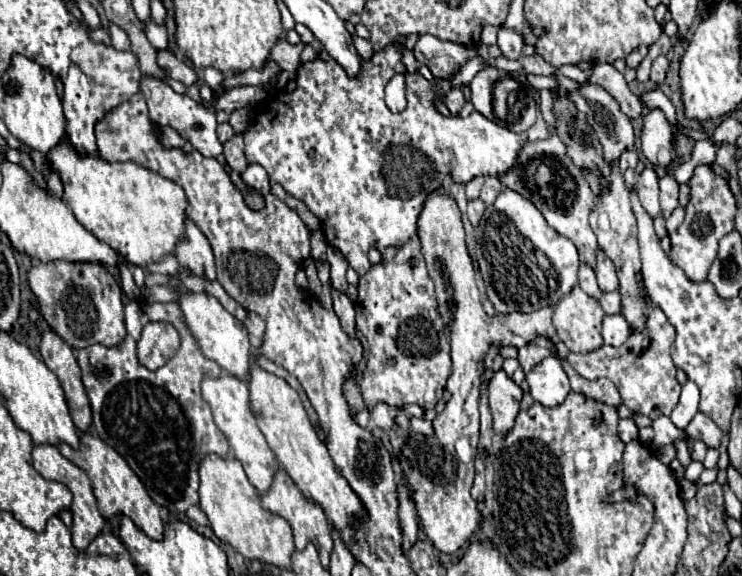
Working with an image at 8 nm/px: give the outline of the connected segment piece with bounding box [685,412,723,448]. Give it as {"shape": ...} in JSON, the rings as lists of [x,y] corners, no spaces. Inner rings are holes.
{"shape":[[[701,412],[695,414],[695,418],[685,428],[685,432],[695,440],[703,440],[709,448],[719,448],[723,438],[723,432],[719,430],[719,426],[715,426],[715,422],[711,422],[711,418],[707,418]]]}

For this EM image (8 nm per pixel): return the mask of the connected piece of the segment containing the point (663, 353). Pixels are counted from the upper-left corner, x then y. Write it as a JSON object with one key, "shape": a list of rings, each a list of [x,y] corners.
{"shape":[[[653,306],[649,310],[645,332],[647,332],[647,336],[631,334],[627,338],[627,342],[619,348],[603,346],[599,350],[587,352],[587,354],[569,352],[567,360],[573,366],[573,370],[587,380],[609,378],[617,386],[621,400],[629,410],[641,412],[655,420],[661,414],[671,416],[673,408],[679,402],[679,394],[681,394],[681,386],[675,378],[675,364],[673,364],[671,352],[669,352],[671,344],[675,340],[675,328],[671,326],[671,322],[663,314],[663,310],[659,310],[659,306]]]}

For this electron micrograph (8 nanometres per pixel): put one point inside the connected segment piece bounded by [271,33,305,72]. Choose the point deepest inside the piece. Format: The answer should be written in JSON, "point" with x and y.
{"point":[285,55]}

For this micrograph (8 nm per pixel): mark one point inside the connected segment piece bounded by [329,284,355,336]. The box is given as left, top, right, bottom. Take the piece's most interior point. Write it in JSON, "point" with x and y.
{"point":[342,305]}

